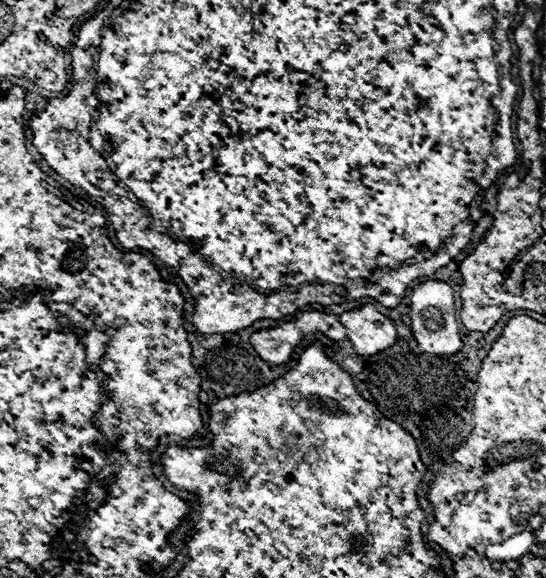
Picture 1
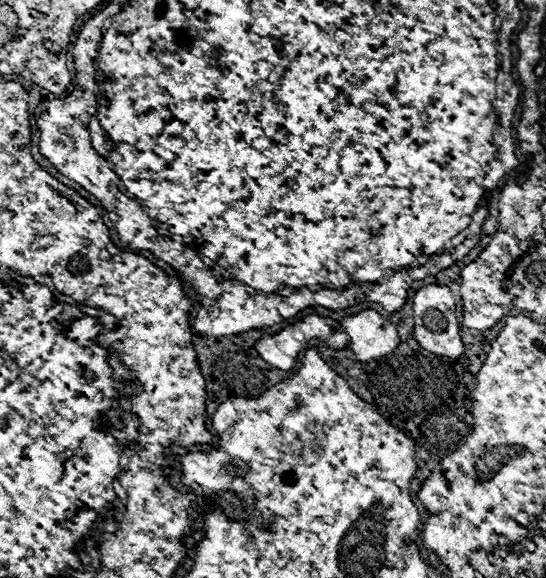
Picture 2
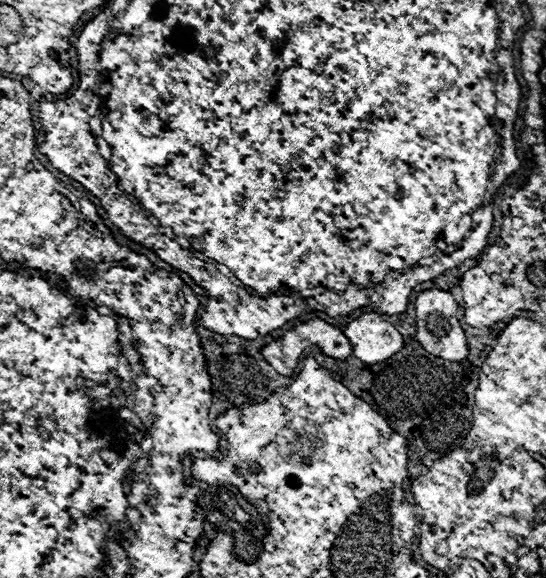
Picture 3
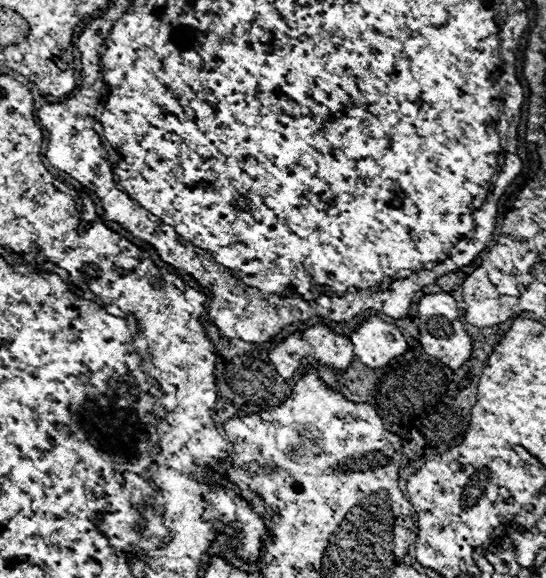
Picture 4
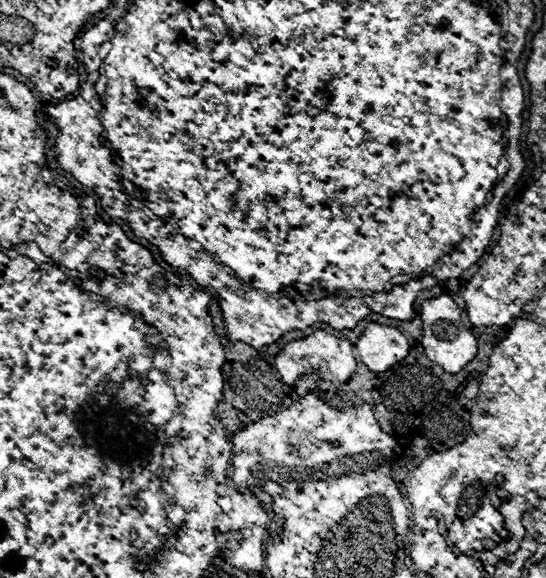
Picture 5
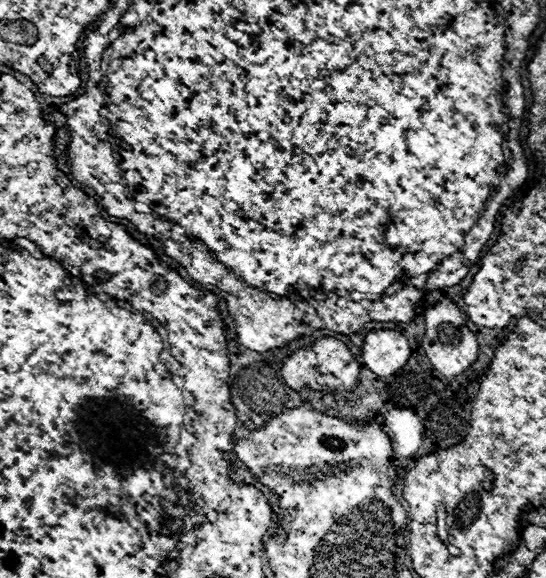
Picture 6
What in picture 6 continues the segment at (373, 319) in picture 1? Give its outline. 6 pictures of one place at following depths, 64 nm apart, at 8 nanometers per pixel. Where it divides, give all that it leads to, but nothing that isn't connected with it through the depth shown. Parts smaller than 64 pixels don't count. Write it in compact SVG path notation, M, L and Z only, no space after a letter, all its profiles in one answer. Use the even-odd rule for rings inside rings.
M370 330L360 348L364 366L380 378L396 374L410 354L408 338L396 330Z

